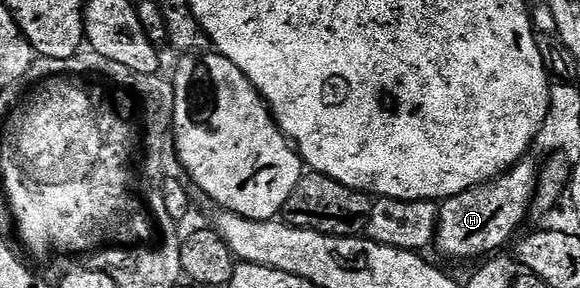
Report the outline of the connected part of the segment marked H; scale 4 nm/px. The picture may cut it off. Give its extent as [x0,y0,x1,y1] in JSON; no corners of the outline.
[434,159,539,261]

